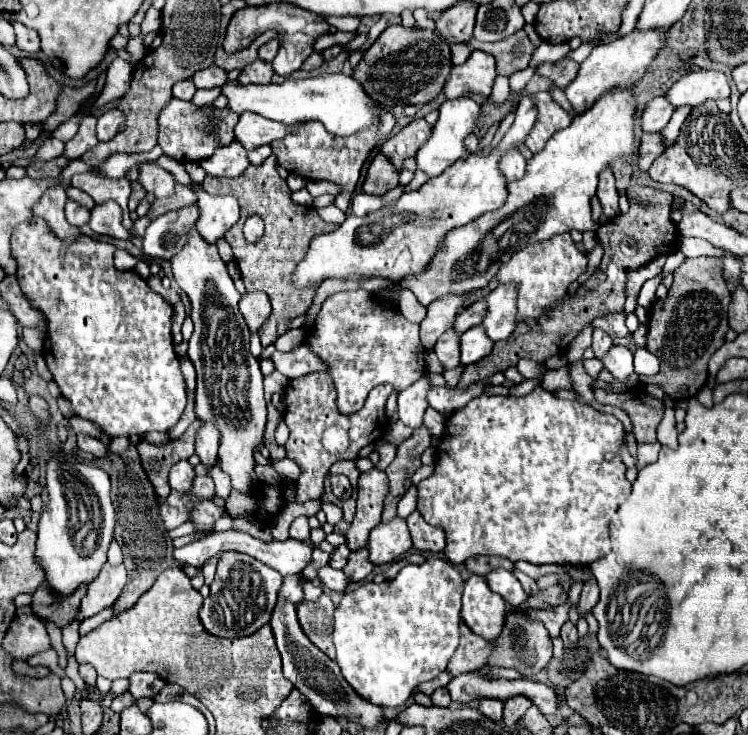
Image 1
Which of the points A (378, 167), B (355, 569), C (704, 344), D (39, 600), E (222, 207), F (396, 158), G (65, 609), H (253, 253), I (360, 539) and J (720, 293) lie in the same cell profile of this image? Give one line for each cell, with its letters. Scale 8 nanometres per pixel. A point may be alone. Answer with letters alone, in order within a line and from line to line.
A
B
C J
D G
E
F
H
I

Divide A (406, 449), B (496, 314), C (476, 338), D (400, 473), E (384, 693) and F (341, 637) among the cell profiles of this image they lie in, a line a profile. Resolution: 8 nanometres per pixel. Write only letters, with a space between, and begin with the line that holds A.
A D
B
C
E F

